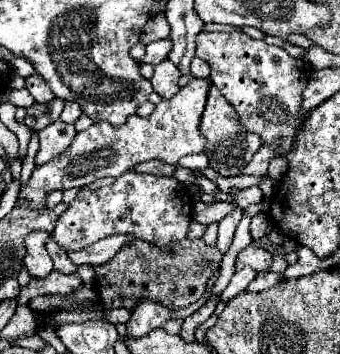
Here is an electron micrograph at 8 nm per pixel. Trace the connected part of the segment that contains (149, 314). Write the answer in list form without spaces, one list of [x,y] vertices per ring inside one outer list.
[[[142,301],[142,305],[138,305],[136,311],[132,311],[130,321],[126,323],[126,337],[144,337],[148,335],[152,329],[158,329],[162,325],[162,321],[168,321],[170,317],[188,317],[194,311],[198,311],[204,303],[198,301],[186,309],[162,309],[162,305],[154,305],[154,301]]]

